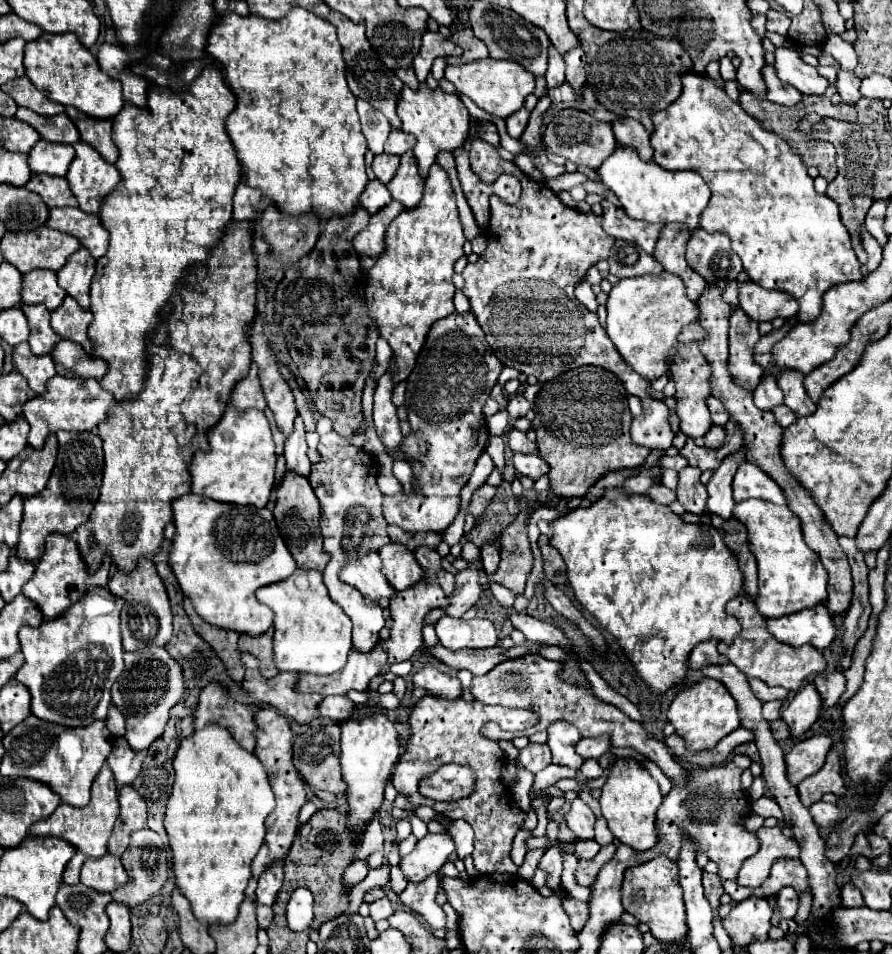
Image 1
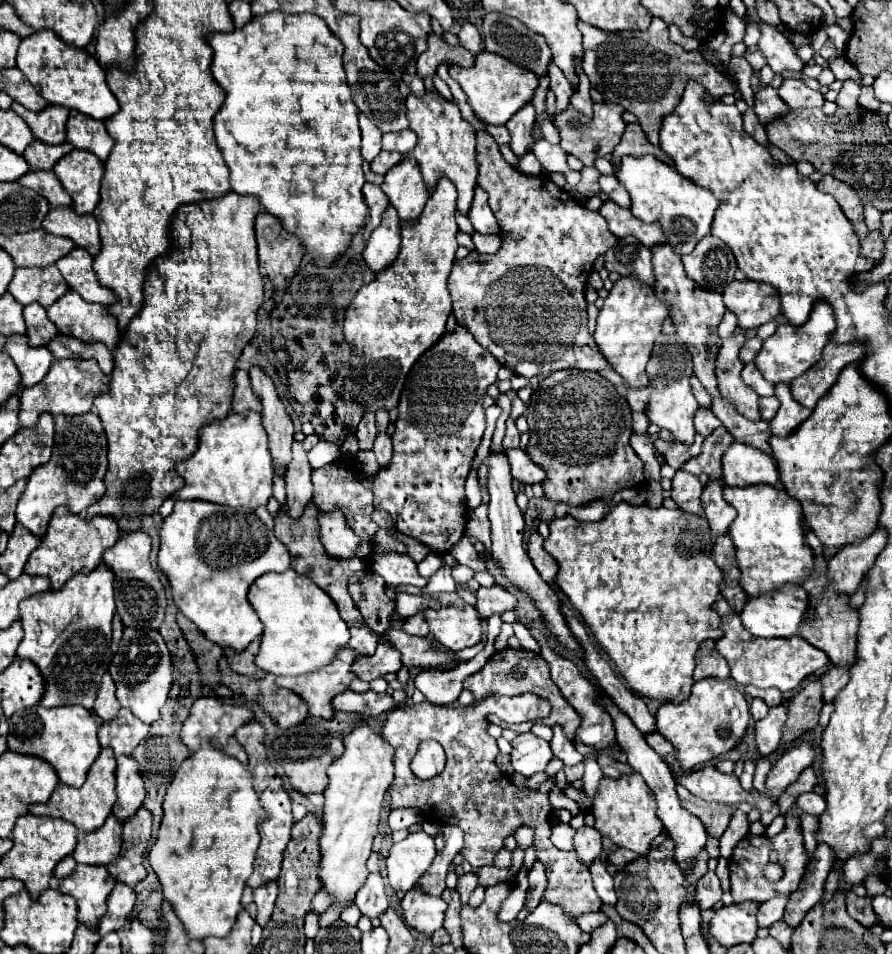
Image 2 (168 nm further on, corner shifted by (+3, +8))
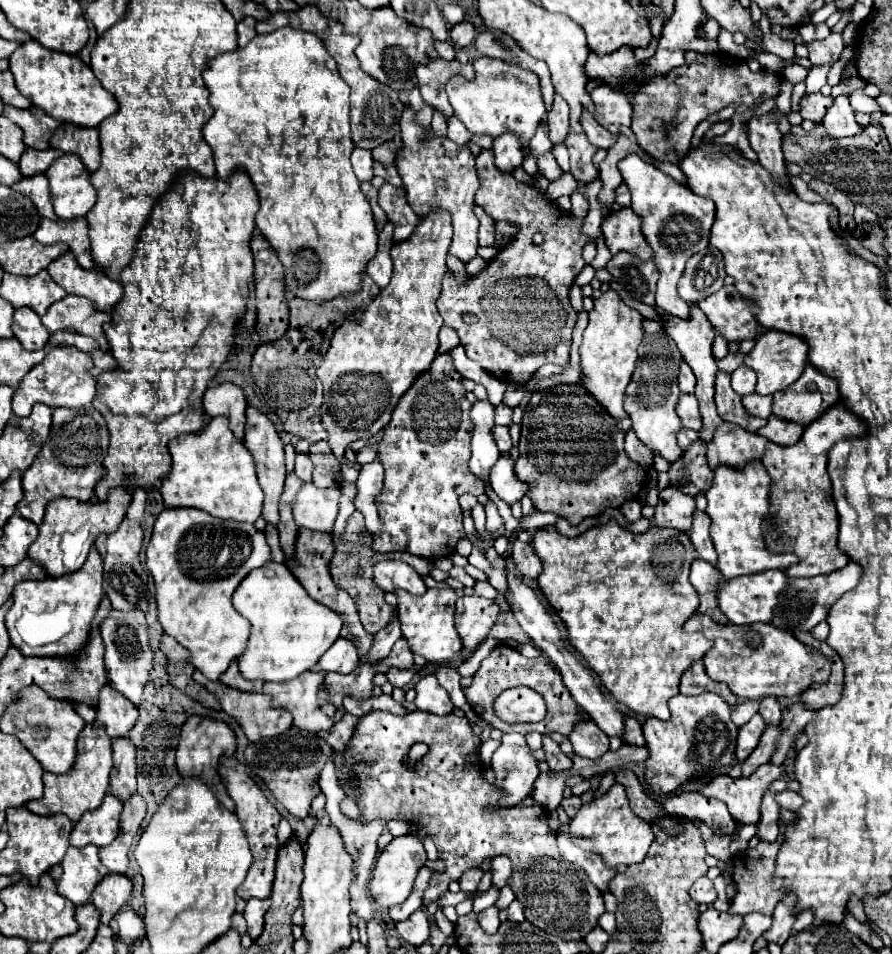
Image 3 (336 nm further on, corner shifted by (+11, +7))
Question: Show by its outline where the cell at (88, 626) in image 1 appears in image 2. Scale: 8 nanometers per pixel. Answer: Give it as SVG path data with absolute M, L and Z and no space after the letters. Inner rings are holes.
M100 562L90 574L72 576L60 590L40 592L20 602L24 638L18 646L18 656L34 660L44 676L46 694L40 704L48 708L80 704L92 710L100 680L112 660L110 636L114 612L114 572L108 570L104 562ZM42 626L52 628L52 642L42 638Z

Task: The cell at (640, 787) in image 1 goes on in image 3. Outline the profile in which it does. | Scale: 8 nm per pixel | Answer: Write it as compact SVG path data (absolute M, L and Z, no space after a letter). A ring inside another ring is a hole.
M614 783L608 793L594 797L590 803L582 805L576 817L570 821L570 833L580 839L578 845L582 849L600 853L608 867L642 863L648 853L650 843L654 841L652 825L630 809L624 785L620 783Z

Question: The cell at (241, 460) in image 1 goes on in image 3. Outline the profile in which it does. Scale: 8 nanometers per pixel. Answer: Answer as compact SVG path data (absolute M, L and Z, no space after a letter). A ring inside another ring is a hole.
M212 417L198 435L180 435L170 443L172 471L160 493L168 508L194 507L220 519L254 523L262 513L262 489L250 451L230 429L228 417Z

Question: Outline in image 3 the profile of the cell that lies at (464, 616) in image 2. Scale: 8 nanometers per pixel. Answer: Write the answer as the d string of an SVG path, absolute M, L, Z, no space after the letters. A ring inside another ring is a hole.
M428 589L424 595L408 595L406 591L394 591L398 597L398 617L402 617L402 637L408 639L414 653L422 655L430 663L442 663L462 651L460 635L454 627L454 589Z

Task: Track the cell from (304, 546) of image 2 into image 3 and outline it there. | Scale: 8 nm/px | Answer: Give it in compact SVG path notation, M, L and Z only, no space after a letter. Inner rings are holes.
M300 529L298 531L298 537L296 537L296 547L294 547L294 553L290 557L286 557L286 567L294 573L294 577L302 583L302 587L308 591L308 595L312 599L316 599L318 603L326 605L328 609L332 609L334 613L340 615L340 619L344 621L344 629L342 629L342 637L356 643L358 647L358 653L360 655L368 655L368 649L372 647L372 635L368 635L368 631L364 631L362 623L360 623L360 617L358 617L358 611L354 607L354 601L350 599L350 595L346 595L346 591L338 589L332 581L332 575L330 575L330 561L332 561L332 555L334 555L334 543L332 543L332 535L324 535L324 537L316 537L314 531L308 531L308 529Z

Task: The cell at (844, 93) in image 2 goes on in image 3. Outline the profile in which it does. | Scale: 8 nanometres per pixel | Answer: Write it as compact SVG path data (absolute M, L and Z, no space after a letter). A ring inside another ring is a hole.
M846 95L834 97L834 103L828 109L828 115L824 115L822 119L822 125L828 129L832 137L852 137L862 131L862 127L854 119L854 111Z

